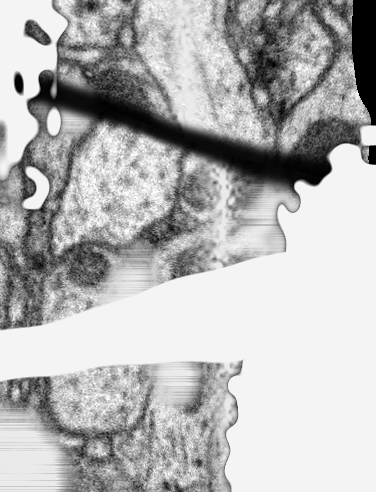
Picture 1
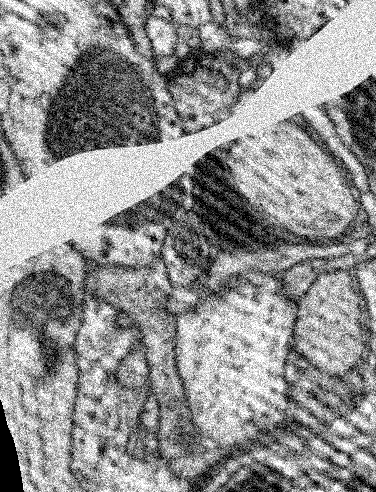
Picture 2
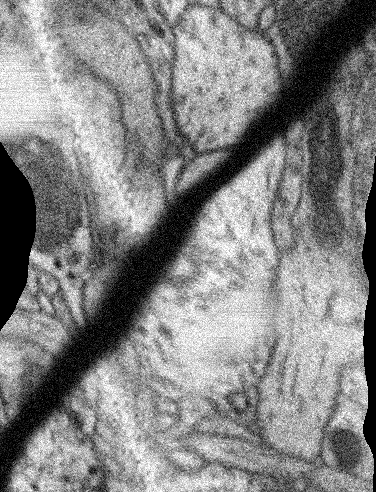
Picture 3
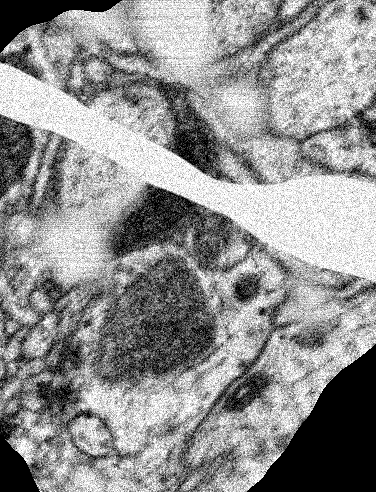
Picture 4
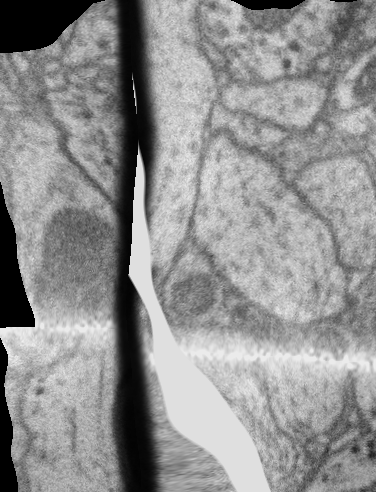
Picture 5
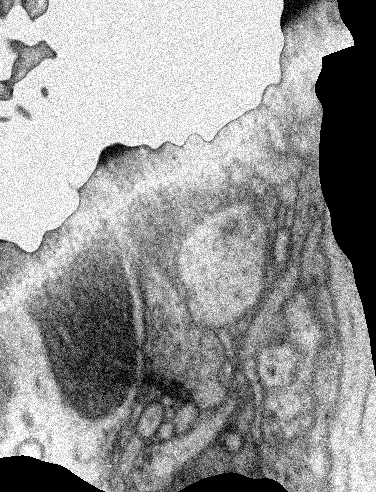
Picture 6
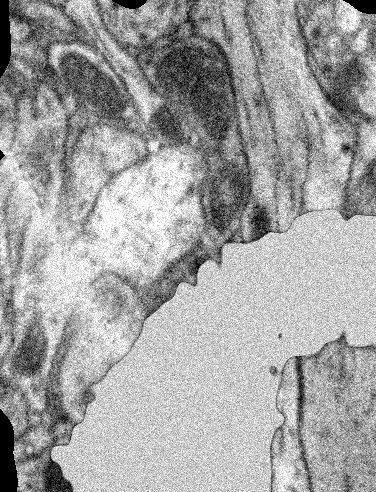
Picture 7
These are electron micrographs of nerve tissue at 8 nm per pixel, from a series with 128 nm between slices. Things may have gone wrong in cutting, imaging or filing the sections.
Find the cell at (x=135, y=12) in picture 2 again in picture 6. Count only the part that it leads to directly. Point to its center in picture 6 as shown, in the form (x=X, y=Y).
(x=130, y=452)

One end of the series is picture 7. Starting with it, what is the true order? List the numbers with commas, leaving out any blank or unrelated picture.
7, 1, 5, 6, 2, 4, 3

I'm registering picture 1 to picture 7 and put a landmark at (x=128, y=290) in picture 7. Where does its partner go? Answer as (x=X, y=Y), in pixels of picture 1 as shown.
(x=114, y=261)

